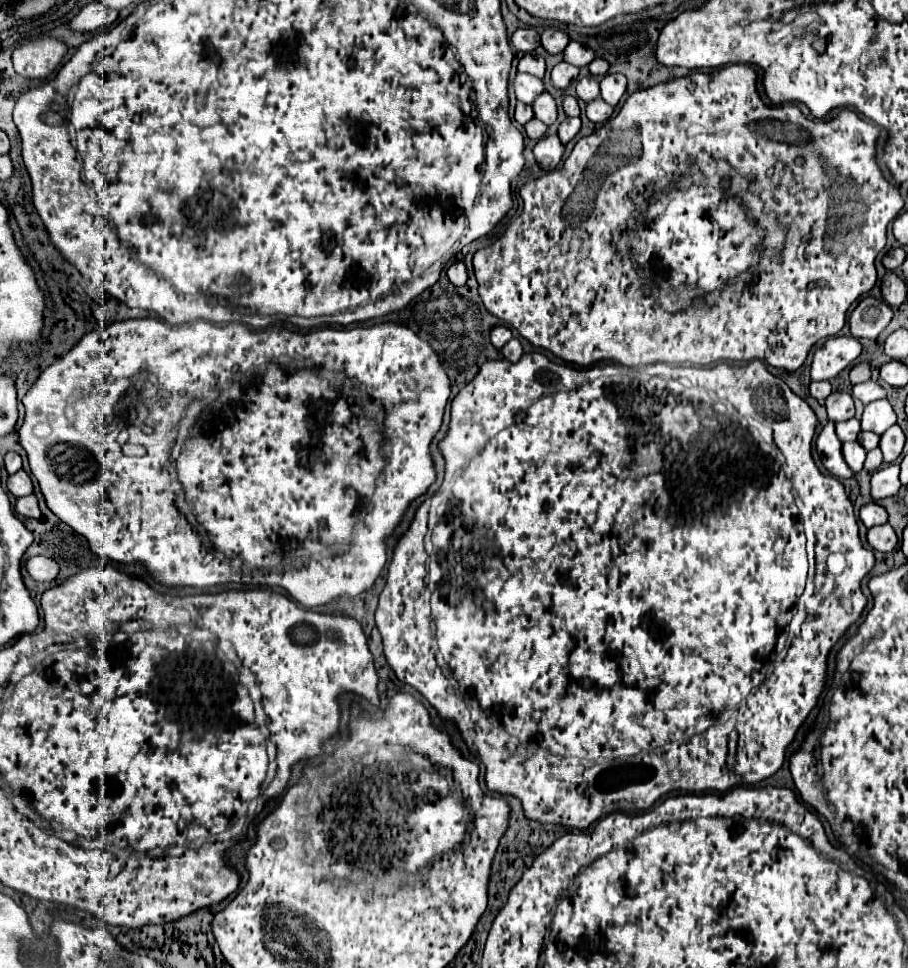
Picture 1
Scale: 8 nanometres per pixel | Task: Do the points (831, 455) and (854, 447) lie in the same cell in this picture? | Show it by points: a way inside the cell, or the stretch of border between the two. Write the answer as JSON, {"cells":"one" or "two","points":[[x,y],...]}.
{"cells":"two","points":[[842,443],[843,457],[845,458],[847,465],[851,468],[851,471],[853,471],[853,473],[856,474]]}

